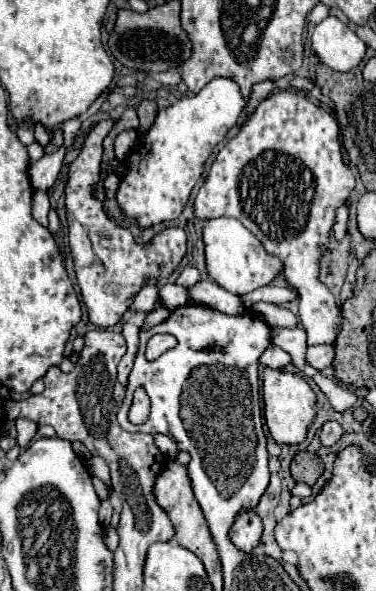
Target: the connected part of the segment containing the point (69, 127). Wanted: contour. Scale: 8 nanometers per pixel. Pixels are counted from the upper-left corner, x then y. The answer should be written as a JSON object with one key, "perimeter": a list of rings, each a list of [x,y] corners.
{"perimeter":[[[71,118],[71,120],[67,120],[67,122],[63,124],[65,146],[71,146],[71,144],[73,144],[73,138],[75,138],[75,134],[79,132],[79,128],[81,128],[81,122],[79,122],[79,118]]]}

